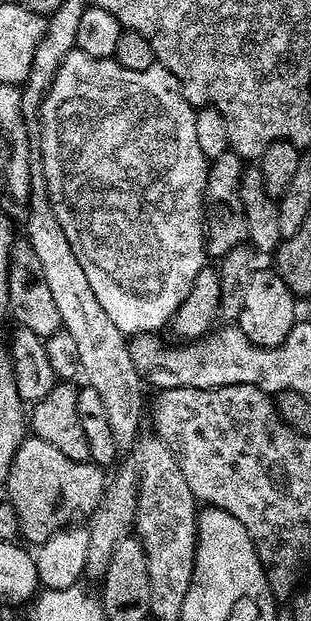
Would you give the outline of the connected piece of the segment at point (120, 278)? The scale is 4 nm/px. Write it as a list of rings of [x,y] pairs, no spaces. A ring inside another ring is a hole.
[[[76,47],[65,56],[59,71],[55,71],[55,79],[45,93],[39,110],[39,126],[41,125],[39,167],[45,173],[49,202],[55,211],[55,219],[59,219],[59,227],[63,227],[63,235],[67,235],[67,243],[71,243],[71,251],[75,251],[75,259],[79,259],[79,267],[83,267],[83,275],[87,275],[87,283],[91,283],[91,291],[95,291],[95,299],[99,299],[99,307],[107,311],[111,323],[115,323],[115,327],[119,327],[119,331],[126,335],[156,334],[164,325],[166,328],[172,322],[175,311],[181,306],[183,299],[187,299],[189,292],[195,288],[197,278],[206,268],[205,184],[210,160],[205,157],[199,147],[196,117],[194,106],[189,105],[187,99],[183,99],[175,75],[168,73],[162,65],[155,63],[143,71],[131,71],[120,65],[113,57],[92,57]]]

